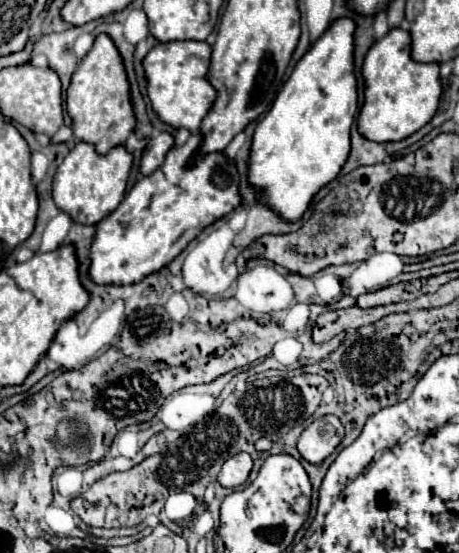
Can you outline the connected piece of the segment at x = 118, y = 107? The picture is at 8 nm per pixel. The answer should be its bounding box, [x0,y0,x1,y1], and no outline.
[67,33,135,153]

